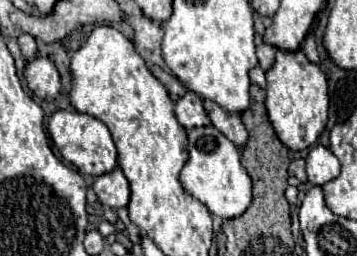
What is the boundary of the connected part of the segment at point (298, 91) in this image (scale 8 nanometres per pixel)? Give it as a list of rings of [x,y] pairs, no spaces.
[[[277,50],[275,66],[267,72],[265,92],[267,92],[265,106],[277,138],[293,152],[303,152],[317,144],[317,138],[325,130],[329,108],[327,80],[319,66],[311,64],[301,50],[297,52]]]

